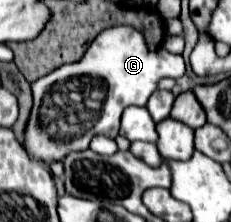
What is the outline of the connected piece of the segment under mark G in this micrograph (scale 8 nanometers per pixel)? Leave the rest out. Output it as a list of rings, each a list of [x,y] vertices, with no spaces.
[[[130,26],[102,30],[82,60],[64,64],[32,82],[32,110],[24,128],[26,154],[32,160],[64,160],[70,152],[86,150],[92,136],[118,136],[120,116],[126,106],[146,106],[160,78],[180,78],[186,70],[184,58],[164,48],[148,50],[144,36]]]

